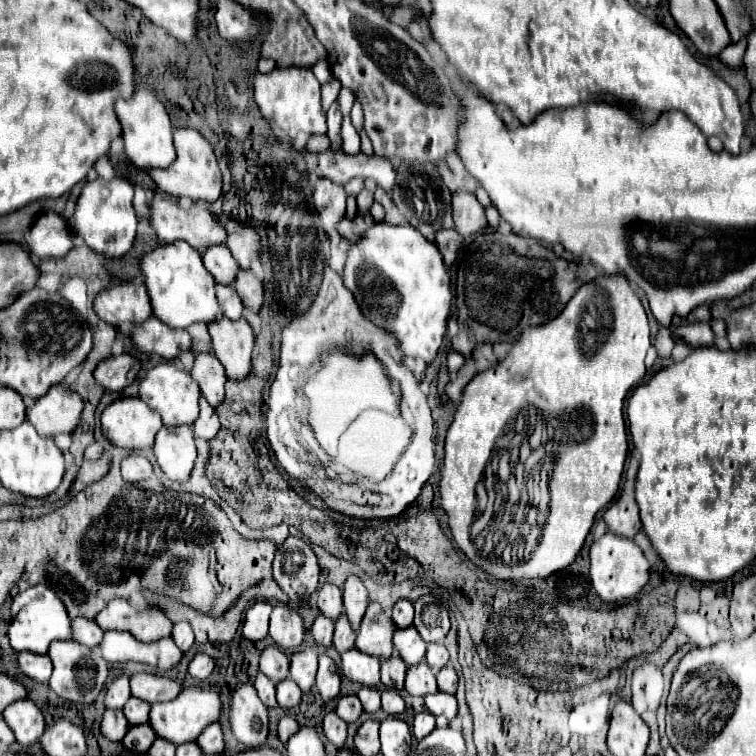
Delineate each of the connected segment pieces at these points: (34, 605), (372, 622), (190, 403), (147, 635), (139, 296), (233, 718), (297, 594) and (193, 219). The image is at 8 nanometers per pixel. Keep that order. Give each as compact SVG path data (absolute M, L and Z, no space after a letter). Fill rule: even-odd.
M33 585L13 597L11 603L11 621L9 621L9 643L11 649L21 653L21 651L31 651L31 653L47 653L49 643L57 639L69 639L69 623L71 619L65 613L65 605L61 599L55 595L45 585Z
M369 603L365 617L361 621L361 627L357 631L357 639L355 639L355 649L359 649L361 653L379 657L379 659L387 659L393 655L393 633L395 633L395 625L393 621L389 621L389 617L383 613L379 603Z
M161 363L153 369L147 371L147 375L139 383L139 399L145 401L151 409L155 409L165 427L179 427L179 425L191 425L197 419L197 405L199 405L199 389L193 377L185 373L183 369L171 365L171 363Z
M115 599L103 611L99 611L95 623L103 631L107 629L127 631L137 641L145 641L145 643L153 643L163 637L169 637L173 629L171 621L163 615L161 609L147 607L145 611L135 611L135 607L131 607L123 599Z
M123 283L103 289L93 303L93 309L101 321L121 327L125 323L141 323L151 317L149 295L145 285Z
M239 685L231 691L229 725L239 743L247 747L259 747L267 739L267 709L261 705L253 685Z
M287 537L285 547L277 549L273 577L293 603L307 601L319 585L319 565L311 547L299 537Z
M155 197L147 203L149 207L149 221L159 237L159 241L189 241L199 253L207 249L207 245L225 243L225 229L217 219L193 205L189 209L181 209L177 203L169 203L167 199Z

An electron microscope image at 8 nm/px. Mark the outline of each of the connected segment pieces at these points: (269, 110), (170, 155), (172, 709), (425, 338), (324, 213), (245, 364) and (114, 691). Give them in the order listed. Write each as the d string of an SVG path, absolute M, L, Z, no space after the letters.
M287 67L287 69L273 69L271 73L257 73L253 79L255 103L265 119L275 121L287 135L297 137L301 135L325 135L325 111L321 106L321 83L315 79L313 71L307 67Z
M137 85L131 99L117 99L115 113L121 123L121 139L125 145L125 155L131 159L135 167L169 167L175 161L173 149L173 127L163 103L155 97L155 91L149 87Z
M187 687L173 701L167 701L165 705L153 705L149 713L149 725L155 731L157 739L165 739L173 745L183 745L195 741L205 725L219 719L219 713L221 699L217 687Z
M383 221L369 227L361 233L359 241L349 247L343 283L353 293L355 301L359 303L363 315L373 321L377 327L393 333L399 339L399 347L409 357L421 357L427 363L435 361L437 351L443 343L443 335L447 331L447 317L453 301L451 283L449 283L449 269L445 267L437 245L425 239L417 229L411 225L387 225Z
M319 178L312 199L325 233L337 233L335 227L344 218L346 211L345 189L327 178Z
M217 317L209 323L209 335L215 357L225 367L229 379L243 379L251 369L251 351L255 335L251 325L241 317L239 321L229 321L227 317Z
M121 675L117 677L109 687L107 687L107 695L105 695L105 707L107 709L123 709L125 701L131 697L129 693L129 677Z

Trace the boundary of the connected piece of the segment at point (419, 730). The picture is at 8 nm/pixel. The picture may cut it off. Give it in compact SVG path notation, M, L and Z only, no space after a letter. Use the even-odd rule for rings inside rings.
M421 711L419 715L415 715L413 721L413 735L417 741L421 741L425 735L429 735L435 729L435 717L429 711Z

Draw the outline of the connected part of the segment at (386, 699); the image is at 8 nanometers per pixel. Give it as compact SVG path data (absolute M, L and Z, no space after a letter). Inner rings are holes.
M385 689L381 693L381 709L389 715L399 715L405 711L405 701L399 693L393 693L393 689Z

